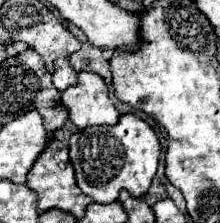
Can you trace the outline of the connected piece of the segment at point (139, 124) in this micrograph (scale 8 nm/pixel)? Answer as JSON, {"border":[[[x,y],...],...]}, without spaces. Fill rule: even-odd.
{"border":[[[132,113],[122,115],[112,127],[86,127],[76,131],[68,141],[68,149],[78,187],[96,203],[114,203],[122,189],[132,197],[142,197],[150,187],[160,159],[160,141],[154,129]]]}

